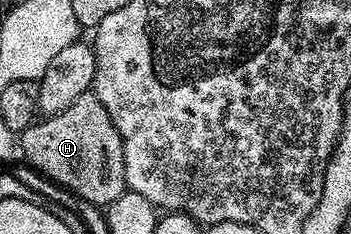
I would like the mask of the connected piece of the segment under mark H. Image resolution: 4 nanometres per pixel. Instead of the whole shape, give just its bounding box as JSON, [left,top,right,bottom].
[17,92,127,208]

